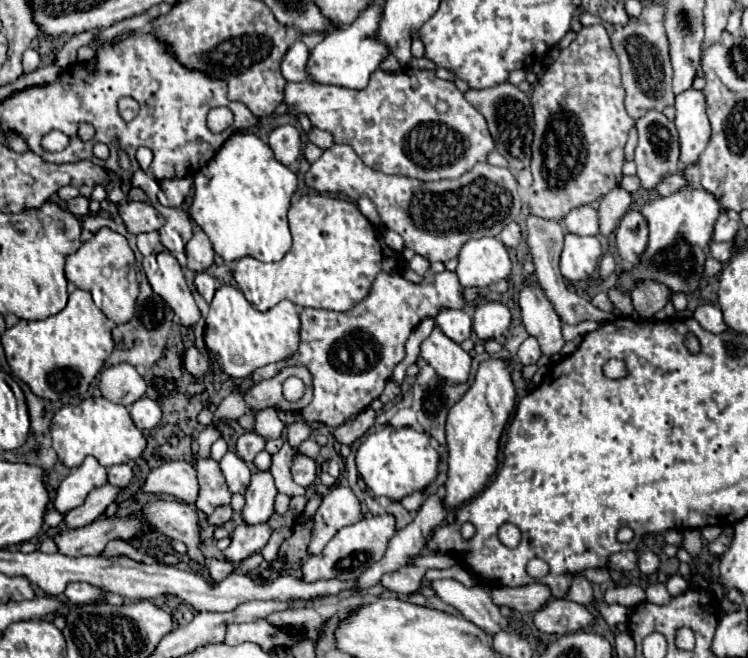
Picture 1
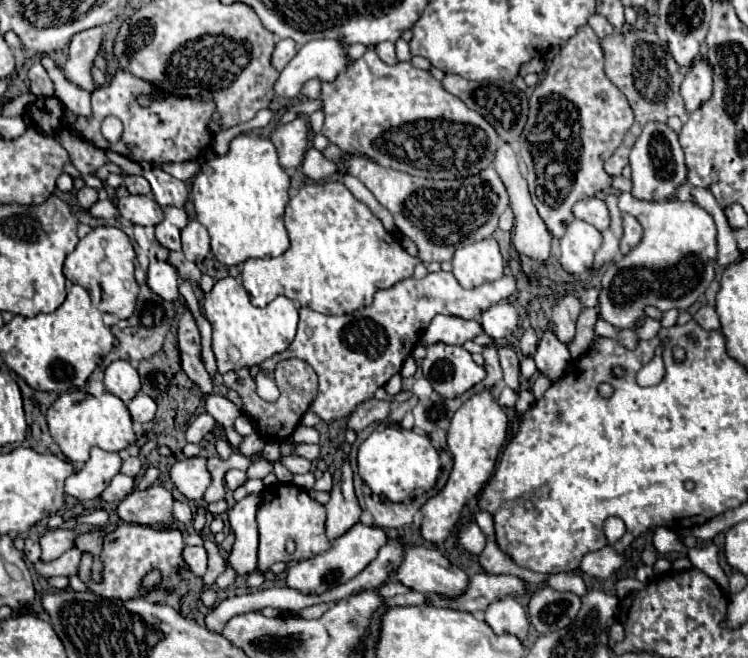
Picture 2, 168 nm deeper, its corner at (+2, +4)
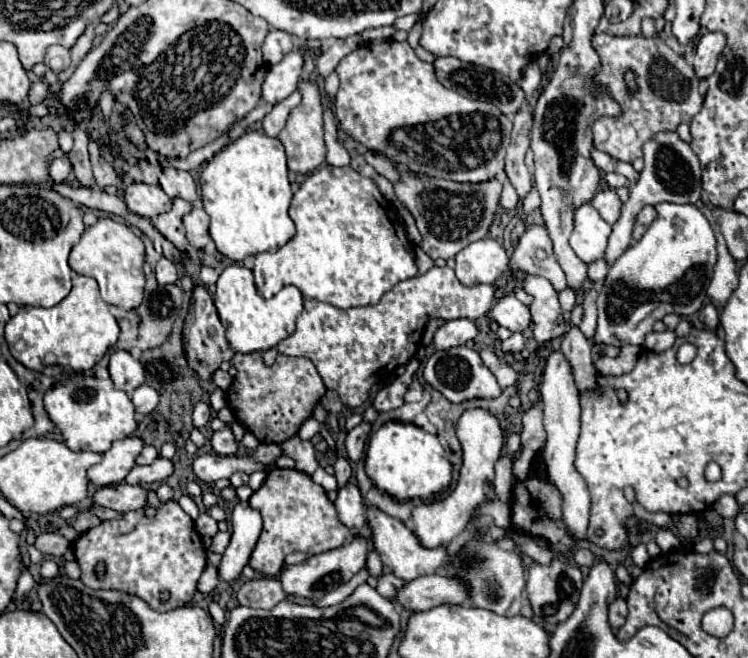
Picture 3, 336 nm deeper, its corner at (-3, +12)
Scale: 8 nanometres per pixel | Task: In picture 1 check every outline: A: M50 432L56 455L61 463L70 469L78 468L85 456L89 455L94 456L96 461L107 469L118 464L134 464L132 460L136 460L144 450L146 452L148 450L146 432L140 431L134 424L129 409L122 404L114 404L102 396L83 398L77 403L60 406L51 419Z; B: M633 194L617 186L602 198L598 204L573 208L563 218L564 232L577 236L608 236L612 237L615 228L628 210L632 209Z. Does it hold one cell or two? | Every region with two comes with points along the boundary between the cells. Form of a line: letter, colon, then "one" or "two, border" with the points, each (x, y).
A: one
B: two, border (596, 206), (598, 232), (600, 235)

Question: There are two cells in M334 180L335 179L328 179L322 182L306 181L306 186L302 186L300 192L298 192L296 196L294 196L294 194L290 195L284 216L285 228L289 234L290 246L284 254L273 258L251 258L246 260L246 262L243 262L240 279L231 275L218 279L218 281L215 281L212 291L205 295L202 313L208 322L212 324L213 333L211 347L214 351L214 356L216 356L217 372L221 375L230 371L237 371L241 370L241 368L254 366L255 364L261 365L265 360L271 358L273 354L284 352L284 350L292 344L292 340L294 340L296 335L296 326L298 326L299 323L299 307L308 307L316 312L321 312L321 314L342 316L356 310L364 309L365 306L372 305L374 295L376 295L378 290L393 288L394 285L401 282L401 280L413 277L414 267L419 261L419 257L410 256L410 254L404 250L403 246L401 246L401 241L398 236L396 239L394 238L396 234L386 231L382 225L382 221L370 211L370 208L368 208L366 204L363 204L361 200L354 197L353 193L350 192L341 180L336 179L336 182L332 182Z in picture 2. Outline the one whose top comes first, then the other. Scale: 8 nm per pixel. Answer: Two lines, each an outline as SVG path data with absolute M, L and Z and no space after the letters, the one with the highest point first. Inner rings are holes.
M328 179L322 182L306 181L300 192L290 195L285 209L285 228L290 246L284 254L273 258L251 258L243 262L240 281L247 290L253 306L263 307L278 296L286 296L299 307L308 307L321 314L342 316L372 305L374 295L381 289L394 285L414 275L419 257L412 257L396 234L385 230L382 221L341 180Z
M228 275L215 281L212 291L205 295L202 313L212 324L211 347L216 356L217 372L223 375L255 364L261 365L273 354L284 352L296 335L298 310L295 301L282 295L267 306L253 306L240 279Z

